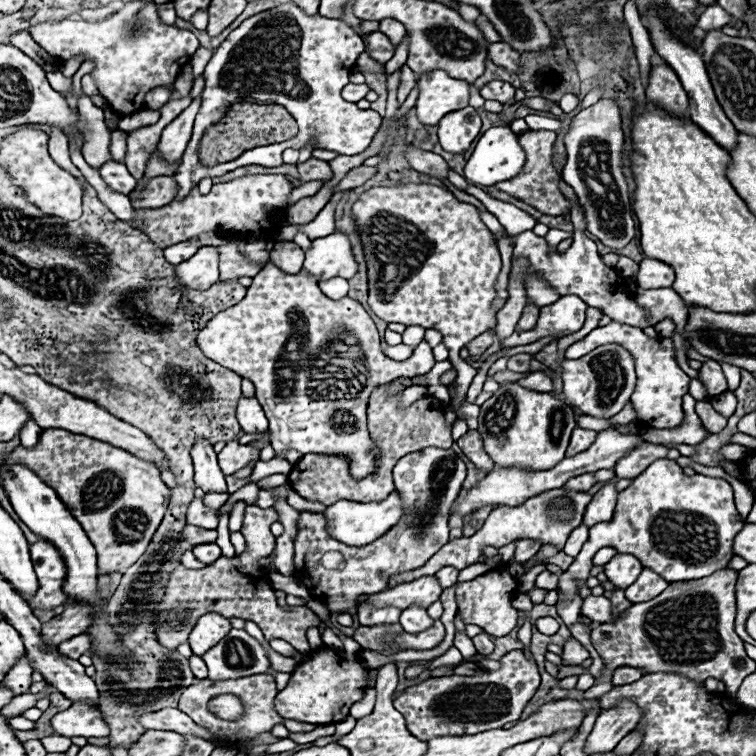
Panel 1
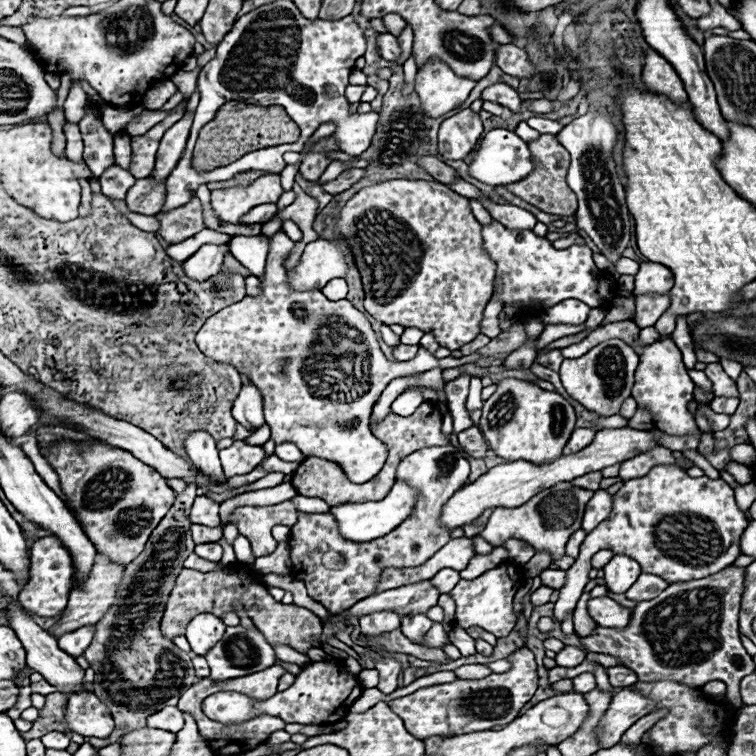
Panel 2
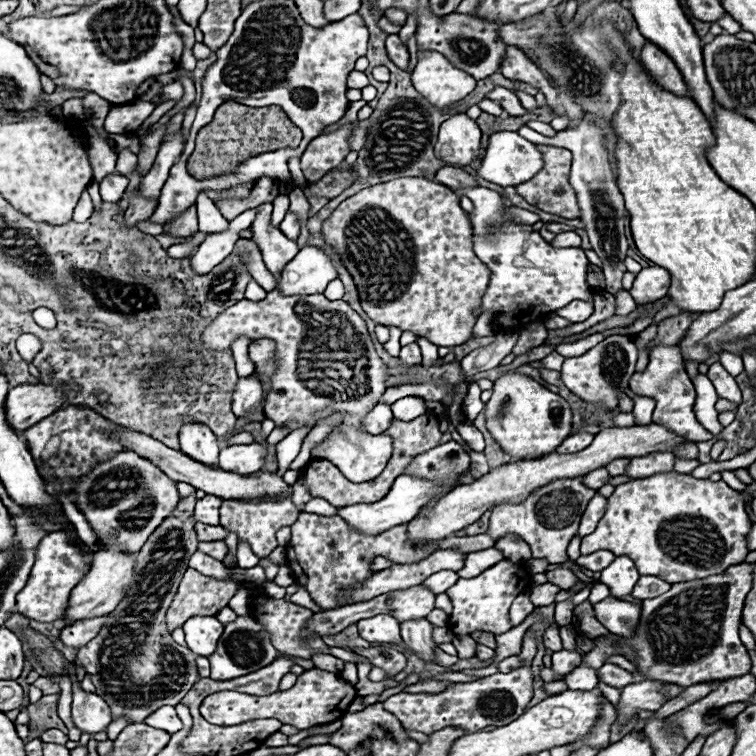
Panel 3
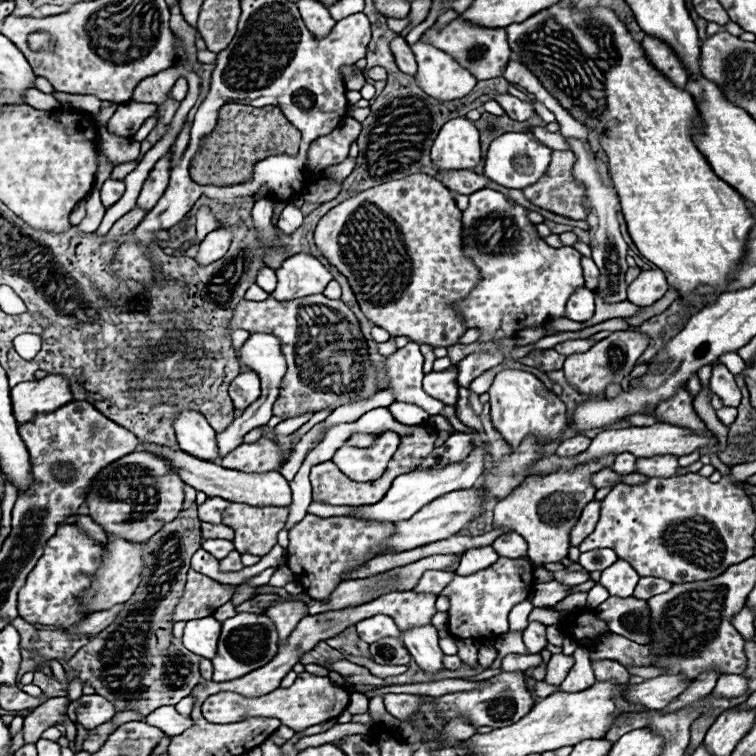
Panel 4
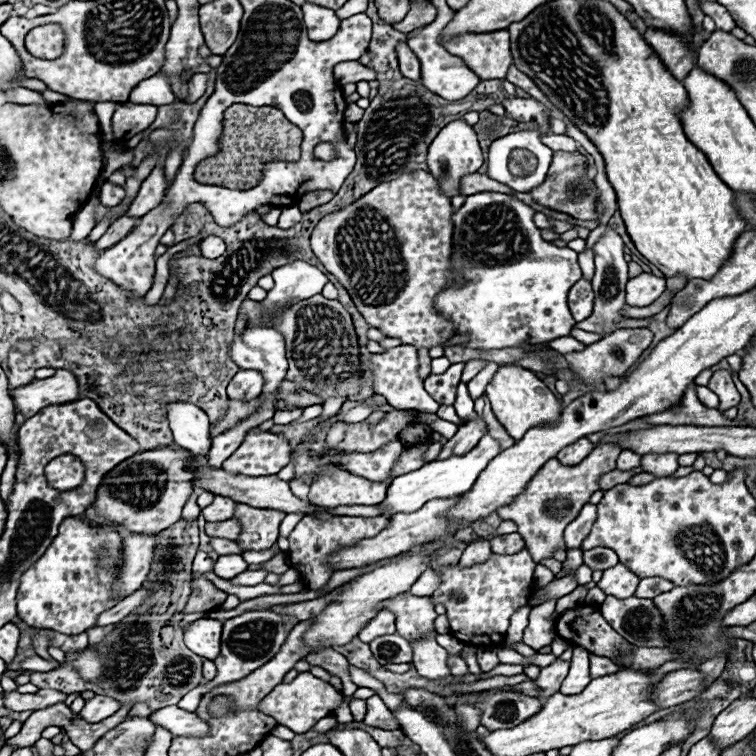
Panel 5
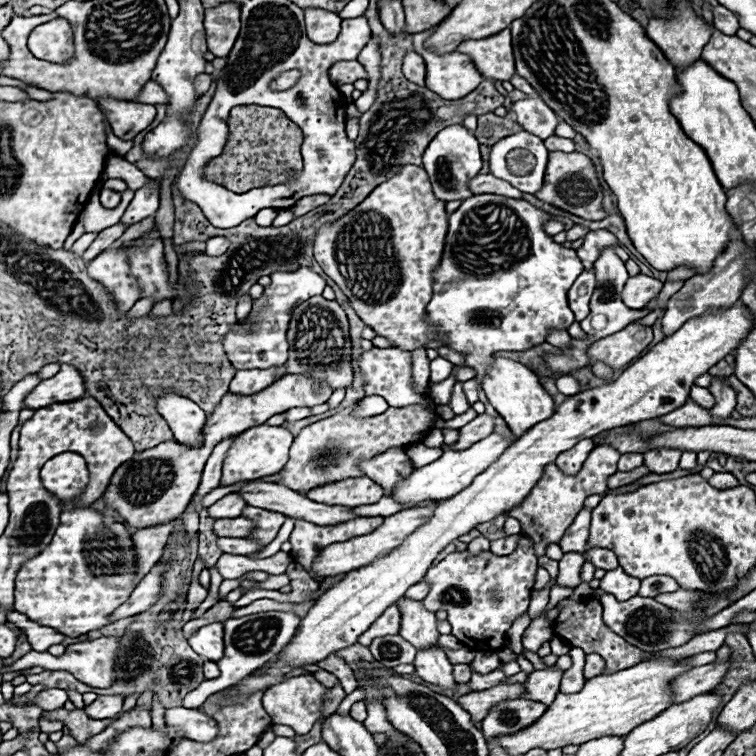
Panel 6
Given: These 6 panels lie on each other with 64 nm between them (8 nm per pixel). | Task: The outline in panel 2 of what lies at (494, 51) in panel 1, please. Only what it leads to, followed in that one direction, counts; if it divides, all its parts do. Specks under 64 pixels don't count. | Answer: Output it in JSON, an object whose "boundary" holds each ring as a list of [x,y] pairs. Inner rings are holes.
{"boundary":[[[500,44],[496,48],[496,64],[510,76],[528,78],[534,72],[534,66],[530,64],[526,52],[514,44]]]}

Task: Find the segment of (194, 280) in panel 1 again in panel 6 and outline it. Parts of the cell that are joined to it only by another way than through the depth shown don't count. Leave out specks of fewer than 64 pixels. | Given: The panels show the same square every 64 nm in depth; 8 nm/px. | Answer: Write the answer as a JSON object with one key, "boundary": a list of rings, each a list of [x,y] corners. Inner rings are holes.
{"boundary":[[[214,236],[214,238],[210,238],[210,240],[206,242],[204,254],[208,254],[208,256],[220,256],[220,254],[224,254],[226,250],[228,250],[228,240],[224,240],[222,236]]]}

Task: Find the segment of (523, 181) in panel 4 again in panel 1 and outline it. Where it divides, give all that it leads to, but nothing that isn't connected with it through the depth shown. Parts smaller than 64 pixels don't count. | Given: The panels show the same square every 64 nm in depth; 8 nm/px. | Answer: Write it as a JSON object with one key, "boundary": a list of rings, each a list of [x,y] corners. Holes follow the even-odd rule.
{"boundary":[[[494,126],[480,136],[464,166],[464,178],[472,184],[494,186],[516,176],[524,162],[526,156],[516,140],[516,134],[508,126]]]}

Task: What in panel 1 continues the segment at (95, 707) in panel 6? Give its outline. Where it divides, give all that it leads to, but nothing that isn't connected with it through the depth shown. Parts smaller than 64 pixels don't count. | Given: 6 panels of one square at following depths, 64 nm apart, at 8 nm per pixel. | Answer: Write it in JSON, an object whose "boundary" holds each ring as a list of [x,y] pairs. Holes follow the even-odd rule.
{"boundary":[[[72,704],[68,710],[54,714],[50,724],[52,734],[66,738],[104,738],[110,732],[100,708],[92,708],[92,704]]]}

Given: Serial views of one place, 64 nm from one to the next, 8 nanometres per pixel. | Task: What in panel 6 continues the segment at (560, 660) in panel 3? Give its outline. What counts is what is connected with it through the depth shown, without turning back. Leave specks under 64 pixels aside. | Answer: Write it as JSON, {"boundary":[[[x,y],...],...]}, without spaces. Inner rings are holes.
{"boundary":[[[550,666],[546,670],[536,670],[534,674],[528,676],[528,680],[524,682],[528,688],[526,698],[528,700],[540,700],[542,704],[550,704],[552,696],[558,694],[560,688],[560,680],[562,680],[562,670],[556,666]]]}

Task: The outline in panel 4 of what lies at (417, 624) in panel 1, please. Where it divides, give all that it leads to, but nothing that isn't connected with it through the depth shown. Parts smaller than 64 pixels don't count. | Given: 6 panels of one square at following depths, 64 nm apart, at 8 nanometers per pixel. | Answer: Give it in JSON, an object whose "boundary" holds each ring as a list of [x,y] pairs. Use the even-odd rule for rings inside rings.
{"boundary":[[[432,624],[424,626],[412,626],[402,632],[402,642],[408,648],[408,652],[414,656],[416,664],[424,672],[438,672],[442,670],[442,656],[444,652],[438,648],[438,636],[436,628]]]}

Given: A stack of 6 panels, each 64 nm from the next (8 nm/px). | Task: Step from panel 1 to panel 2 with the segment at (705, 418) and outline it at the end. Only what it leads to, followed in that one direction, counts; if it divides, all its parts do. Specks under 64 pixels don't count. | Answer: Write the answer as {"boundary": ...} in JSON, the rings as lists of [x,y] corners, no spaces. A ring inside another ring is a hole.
{"boundary":[[[709,406],[701,407],[700,410],[708,417],[714,425],[714,431],[725,429],[730,423],[730,415],[715,413],[713,410],[708,409]]]}

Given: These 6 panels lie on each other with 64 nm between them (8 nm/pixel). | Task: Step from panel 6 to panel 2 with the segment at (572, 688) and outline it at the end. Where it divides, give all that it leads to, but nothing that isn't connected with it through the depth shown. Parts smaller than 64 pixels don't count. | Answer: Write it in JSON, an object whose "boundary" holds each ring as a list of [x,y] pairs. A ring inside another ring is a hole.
{"boundary":[[[584,672],[584,674],[580,674],[580,676],[576,676],[574,678],[574,692],[588,692],[588,690],[592,690],[596,686],[596,682],[594,682],[594,674],[592,672]]]}

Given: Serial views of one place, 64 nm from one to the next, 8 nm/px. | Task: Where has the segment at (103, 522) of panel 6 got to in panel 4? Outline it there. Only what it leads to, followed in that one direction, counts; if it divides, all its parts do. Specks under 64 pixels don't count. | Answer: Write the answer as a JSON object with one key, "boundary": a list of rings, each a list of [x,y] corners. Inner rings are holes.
{"boundary":[[[74,524],[60,526],[58,532],[46,542],[44,554],[20,590],[18,614],[30,624],[46,624],[62,630],[68,630],[74,622],[80,622],[84,614],[80,612],[80,602],[76,596],[88,588],[92,572],[96,572],[96,564],[100,564],[100,556],[104,556],[106,546],[106,542],[88,540]]]}

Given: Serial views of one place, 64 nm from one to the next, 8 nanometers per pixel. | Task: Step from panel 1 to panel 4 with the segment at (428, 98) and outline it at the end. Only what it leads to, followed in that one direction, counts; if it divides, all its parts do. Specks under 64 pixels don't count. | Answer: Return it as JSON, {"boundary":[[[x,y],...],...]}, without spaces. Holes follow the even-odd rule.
{"boundary":[[[416,42],[412,50],[418,62],[418,72],[414,74],[416,86],[428,92],[428,96],[440,102],[460,100],[476,86],[478,80],[438,48]]]}

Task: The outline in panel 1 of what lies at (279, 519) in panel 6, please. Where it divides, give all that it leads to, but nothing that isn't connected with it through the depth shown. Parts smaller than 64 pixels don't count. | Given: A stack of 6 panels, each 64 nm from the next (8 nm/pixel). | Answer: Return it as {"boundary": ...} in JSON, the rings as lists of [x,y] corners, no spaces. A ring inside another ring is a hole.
{"boundary":[[[250,505],[245,509],[242,524],[242,534],[246,538],[246,550],[242,554],[236,554],[232,558],[220,556],[216,562],[200,570],[190,570],[178,564],[170,572],[168,586],[174,584],[174,606],[158,614],[158,642],[164,648],[176,650],[182,642],[188,642],[190,630],[196,626],[198,618],[210,612],[218,612],[228,618],[242,618],[256,622],[264,632],[266,640],[282,638],[302,654],[310,650],[306,633],[310,627],[319,627],[321,624],[319,617],[307,606],[297,606],[295,610],[290,611],[282,610],[276,602],[276,594],[274,588],[270,586],[268,576],[260,576],[262,574],[260,560],[270,556],[274,548],[276,538],[270,532],[270,524],[276,521],[279,521],[279,516],[273,507],[262,510],[256,505]]]}

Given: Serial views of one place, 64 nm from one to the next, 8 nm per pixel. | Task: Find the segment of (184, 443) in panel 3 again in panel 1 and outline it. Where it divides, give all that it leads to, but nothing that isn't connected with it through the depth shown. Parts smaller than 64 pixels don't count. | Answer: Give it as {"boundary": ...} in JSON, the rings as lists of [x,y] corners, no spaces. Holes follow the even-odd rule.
{"boundary":[[[200,440],[192,448],[192,460],[194,460],[194,482],[198,488],[204,490],[204,494],[226,492],[226,480],[224,480],[226,476],[218,466],[216,452],[212,450],[210,444],[206,444],[206,440]]]}

